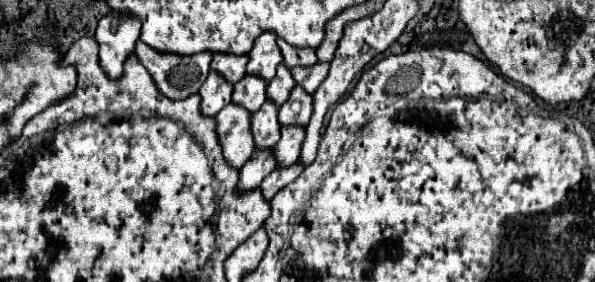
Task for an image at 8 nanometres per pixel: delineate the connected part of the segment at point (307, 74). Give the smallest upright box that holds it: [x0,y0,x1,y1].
[290,62,328,94]

